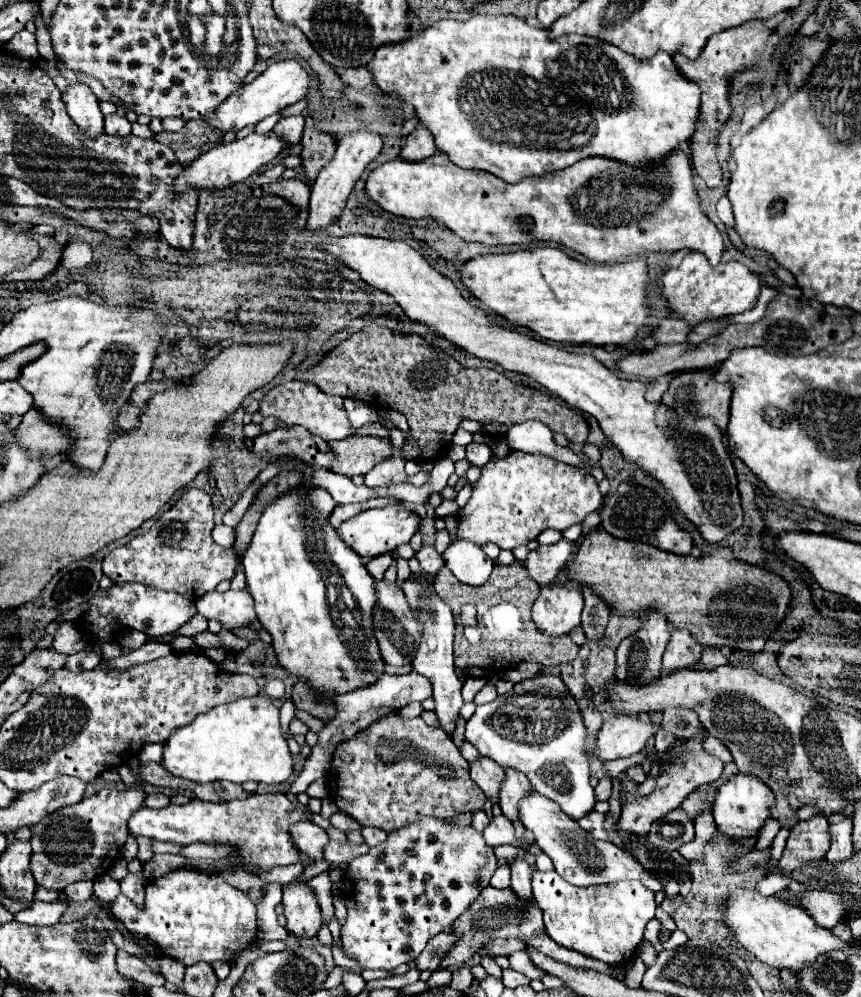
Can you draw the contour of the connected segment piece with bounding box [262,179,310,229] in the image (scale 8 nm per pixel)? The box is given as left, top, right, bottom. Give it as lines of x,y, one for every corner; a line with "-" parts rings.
282,179
270,185
262,187
266,195
280,195
282,199
288,199
288,203
292,203
292,207
298,209
298,221
296,221
296,229
302,229
306,223
306,215
308,215
308,199
310,199
310,187
304,181
298,179

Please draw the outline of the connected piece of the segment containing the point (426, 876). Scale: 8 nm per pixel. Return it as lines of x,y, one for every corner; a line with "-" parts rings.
420,817
416,825
410,825
410,827
404,827
404,829
398,829
398,831
392,831
388,833
388,839
386,843
380,843
376,847
370,849
368,855
362,855
362,857
356,857
354,861
350,861
350,869
346,871
346,879
344,879
344,899
346,899
346,907
348,907
348,919
342,927
342,943
344,943
344,949
348,953
348,957
356,959
362,969
394,969
402,963
408,963
412,959
416,959
422,949
426,947
428,939
432,939
434,935
438,935
440,931
444,931
446,927
450,927
466,909
468,905
480,895
480,891
490,883
490,877
494,875
494,871
498,869
498,861
496,861
496,855
492,851
492,847
484,841
482,833
474,831
472,827
456,827
452,823
446,823
444,819
432,819
432,817

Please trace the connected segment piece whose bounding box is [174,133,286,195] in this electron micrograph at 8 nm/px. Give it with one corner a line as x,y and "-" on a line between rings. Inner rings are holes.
250,133
246,139
236,139
232,143
216,145
210,151
202,153
196,161
192,161
182,171
182,175
176,177
176,181
174,181
174,193
182,195
188,189
226,189
226,187
232,187
236,183
242,183
258,167
266,165
276,155
280,155
284,151
284,147
286,147
286,143
280,137
276,137
274,133
266,133
266,135

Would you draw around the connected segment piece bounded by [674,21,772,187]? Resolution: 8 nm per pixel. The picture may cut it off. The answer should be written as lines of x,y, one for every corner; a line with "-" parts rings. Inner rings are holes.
748,21
736,29
728,29
728,31
722,31
718,35
710,37
704,51
700,53
700,57
696,61
690,61
688,57
684,57
680,53
674,55
674,63
676,63
678,71
702,89
702,107
700,107
700,115
696,121
696,131
694,131
690,149
692,149
694,171
706,181
708,187
718,187
722,183
722,169
718,165
716,143
718,143
722,125
730,119
730,113
732,113
732,107
728,103
728,91
730,91
728,79
732,73
744,71
756,63
756,57
764,51
764,45
770,35
772,35
772,31
766,27
764,21

